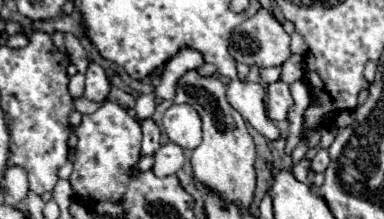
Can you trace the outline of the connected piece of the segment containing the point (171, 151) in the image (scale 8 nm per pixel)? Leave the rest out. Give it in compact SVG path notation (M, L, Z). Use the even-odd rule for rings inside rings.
M166 144L160 146L160 150L154 154L154 174L156 176L170 176L176 174L186 162L186 150L178 144Z

